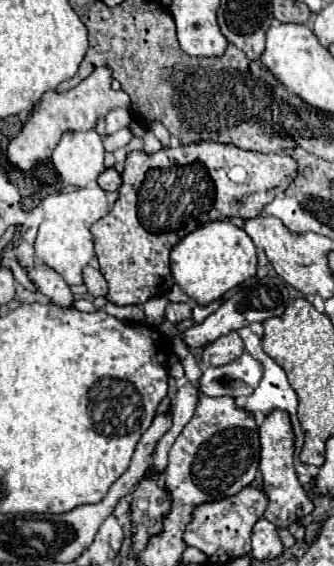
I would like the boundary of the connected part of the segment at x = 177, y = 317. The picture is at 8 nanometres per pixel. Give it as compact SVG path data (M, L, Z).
M187 302L187 304L167 304L167 308L165 308L165 318L167 318L171 324L179 324L179 322L191 318L191 308L193 308L193 306L195 306L195 304L191 304L191 302Z

